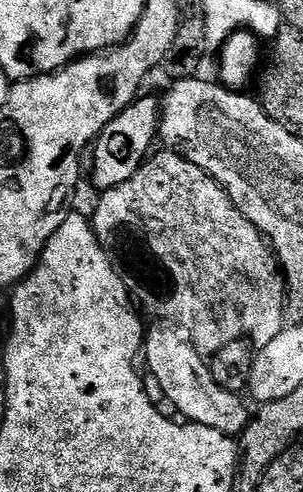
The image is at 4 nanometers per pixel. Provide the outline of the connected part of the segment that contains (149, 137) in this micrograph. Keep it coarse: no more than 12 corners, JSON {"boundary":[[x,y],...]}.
{"boundary":[[137,97],[96,139],[92,182],[124,184],[159,135],[158,98]]}

